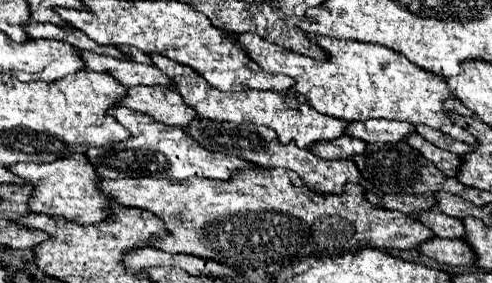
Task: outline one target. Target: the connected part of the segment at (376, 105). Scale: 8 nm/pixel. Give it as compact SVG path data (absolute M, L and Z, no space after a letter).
M242 33L230 37L234 39L236 45L246 49L248 57L256 61L256 65L260 65L264 71L284 73L296 81L294 89L286 91L284 95L286 103L292 109L298 109L298 95L302 95L312 109L330 117L338 117L344 121L394 119L394 121L408 121L408 123L424 123L456 141L474 145L474 137L466 129L454 125L446 115L446 107L442 101L446 97L452 97L452 93L448 91L444 77L422 71L420 67L412 65L410 61L406 61L406 57L398 55L392 49L374 43L360 43L350 39L340 41L334 37L310 35L310 39L318 43L318 47L324 49L328 55L326 61L316 61L286 51L278 45L272 45L270 41L254 33Z

